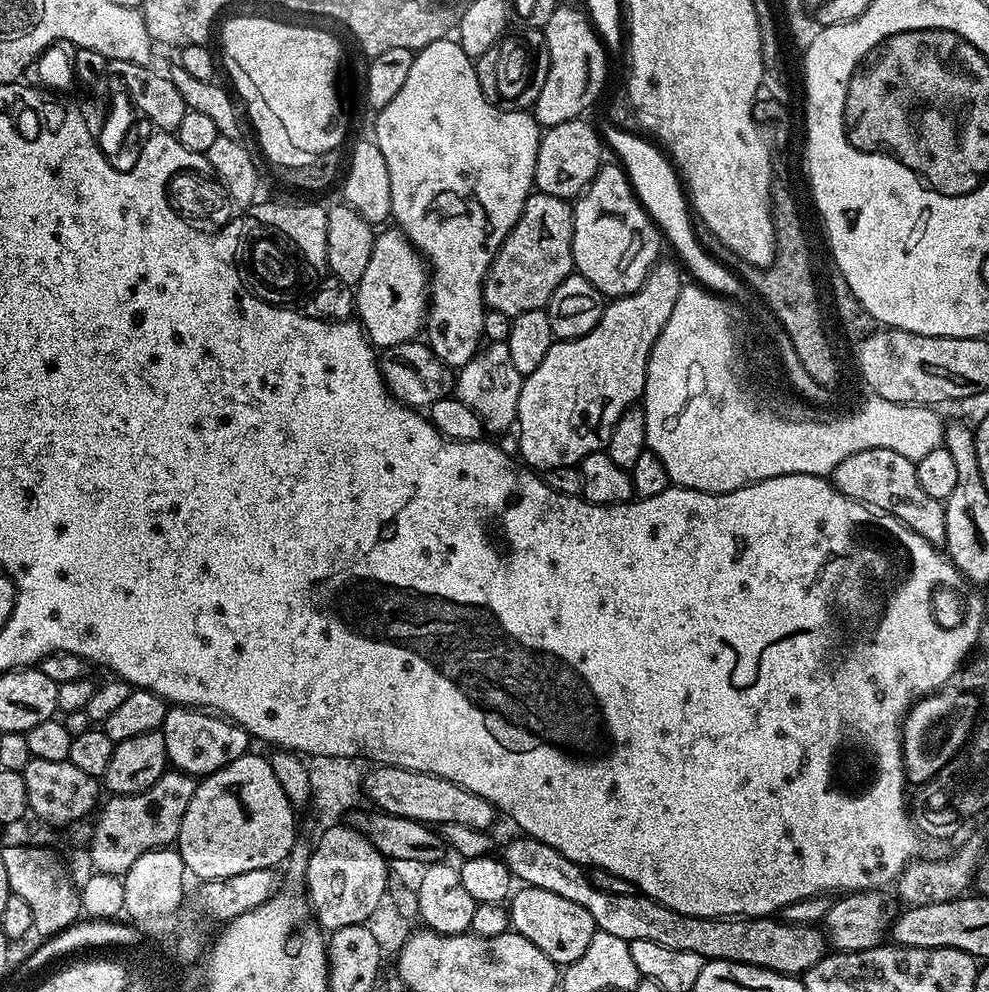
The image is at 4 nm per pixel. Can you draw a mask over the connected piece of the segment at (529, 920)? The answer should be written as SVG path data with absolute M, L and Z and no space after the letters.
M527 886L517 887L510 897L507 909L511 931L534 942L534 946L538 946L538 950L542 950L542 954L549 956L558 966L570 965L578 958L582 958L586 946L590 946L590 938L594 938L594 934L598 931L594 918L590 918L590 913L583 906L578 906L578 902L569 902L558 894L550 894L550 890Z

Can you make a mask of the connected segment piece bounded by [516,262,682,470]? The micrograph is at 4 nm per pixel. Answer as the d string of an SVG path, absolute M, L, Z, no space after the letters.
M657 263L646 282L634 294L615 297L605 307L594 330L590 330L585 336L579 336L577 340L553 342L550 350L546 350L546 358L542 358L538 370L524 377L522 394L518 398L516 424L520 428L520 452L525 460L523 463L529 469L576 466L586 458L586 454L605 451L618 418L622 418L626 409L633 407L643 397L650 350L658 334L662 334L662 326L666 326L666 321L670 319L674 302L678 302L682 287L681 269L675 263L664 263Z

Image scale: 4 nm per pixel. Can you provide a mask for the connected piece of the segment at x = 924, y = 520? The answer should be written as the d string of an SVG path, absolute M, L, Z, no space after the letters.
M885 448L858 450L850 454L850 458L842 458L842 462L838 462L836 469L830 473L830 479L839 492L846 494L846 498L890 514L914 530L914 534L926 538L934 545L943 545L944 505L922 490L916 465L910 458L902 458L902 454Z

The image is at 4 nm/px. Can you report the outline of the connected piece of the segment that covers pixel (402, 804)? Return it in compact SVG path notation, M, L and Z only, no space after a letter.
M376 766L371 770L373 772L363 773L362 792L376 803L373 805L379 811L433 826L458 823L483 830L491 829L492 819L497 819L496 809L490 802L486 802L486 798L478 798L478 794L466 790L461 784L450 782L433 772L415 772L387 766Z

